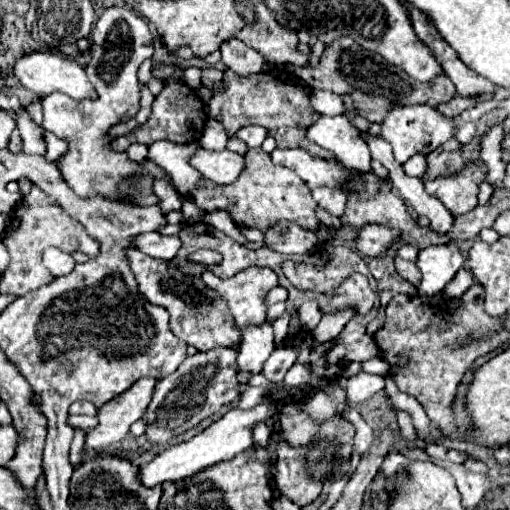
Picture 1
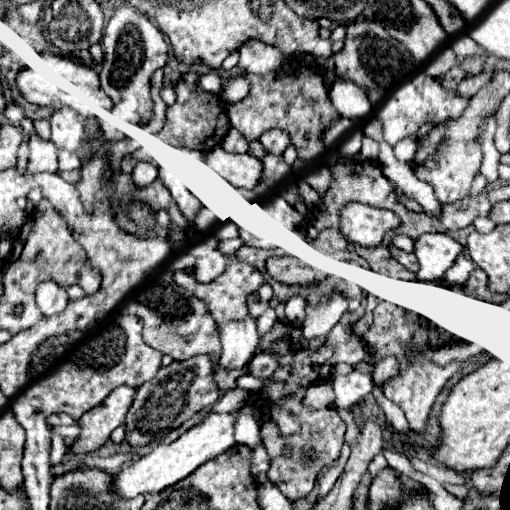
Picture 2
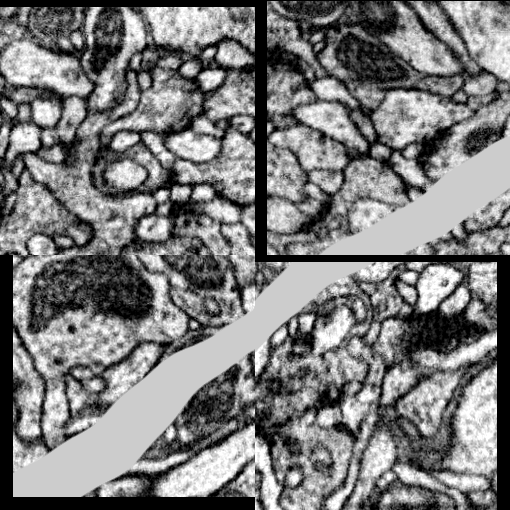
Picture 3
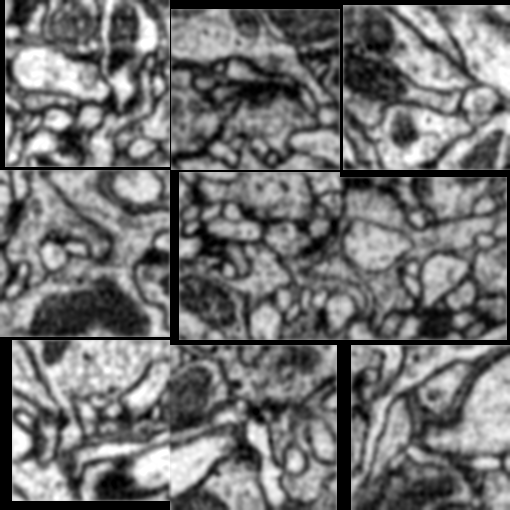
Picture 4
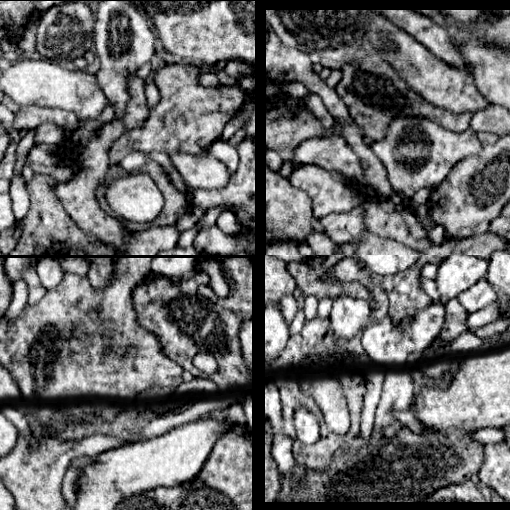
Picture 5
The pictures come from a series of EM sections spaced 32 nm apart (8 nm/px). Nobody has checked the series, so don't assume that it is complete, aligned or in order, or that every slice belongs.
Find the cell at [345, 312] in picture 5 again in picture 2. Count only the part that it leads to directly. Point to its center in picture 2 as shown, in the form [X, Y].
[319, 320]

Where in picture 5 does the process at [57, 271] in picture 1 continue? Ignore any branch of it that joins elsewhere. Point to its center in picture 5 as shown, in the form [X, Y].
[49, 270]

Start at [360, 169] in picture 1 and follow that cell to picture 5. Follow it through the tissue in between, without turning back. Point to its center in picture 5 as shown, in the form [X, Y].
[330, 153]

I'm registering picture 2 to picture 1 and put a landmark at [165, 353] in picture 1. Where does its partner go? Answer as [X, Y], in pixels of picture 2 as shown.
[139, 364]

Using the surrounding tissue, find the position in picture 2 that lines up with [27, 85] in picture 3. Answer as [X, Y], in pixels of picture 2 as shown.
[44, 105]

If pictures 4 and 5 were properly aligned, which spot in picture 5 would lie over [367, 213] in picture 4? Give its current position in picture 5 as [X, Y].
[383, 229]

